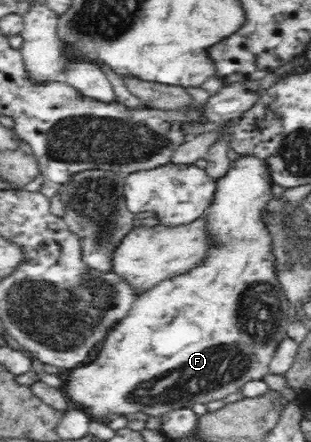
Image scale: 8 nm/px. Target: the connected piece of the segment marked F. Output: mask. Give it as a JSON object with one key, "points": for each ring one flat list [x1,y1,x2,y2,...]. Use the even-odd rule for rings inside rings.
{"points":[[239,156,235,161,231,161,231,167,227,173,217,180,217,192,215,192,213,204,205,210,204,216,207,217,207,229,209,229,211,237,216,240,216,248,209,250,207,262,197,266,195,270,189,270,185,274,179,274,175,278,160,282,138,296,133,308,129,310,129,314,118,321,107,333,103,346,101,346,101,352,99,352,96,360,89,364,85,362,77,365,71,368,71,372,67,374,67,380,65,380,61,391,71,402,72,407,83,410,92,420,105,423,113,420,118,415,127,416,127,414,139,414,139,412,159,419,163,414,173,410,191,409,191,406,195,406,195,404,207,404,207,402,213,402,213,400,224,399,228,394,240,391,247,382,261,380,263,376,267,376,267,373,270,372,271,360,273,360,275,350,279,348,279,343,290,338,287,335,287,326,290,324,289,317,292,314,292,310,287,303,288,300,283,298,284,294,279,290,279,282,275,282,276,274,274,271,274,256,271,254,271,238,268,236,264,224,260,222,260,212,265,210,267,202,272,198,271,184,268,166,264,166,262,160,250,156,249,158,240,158]]}

